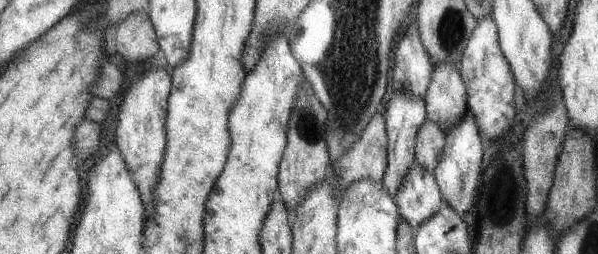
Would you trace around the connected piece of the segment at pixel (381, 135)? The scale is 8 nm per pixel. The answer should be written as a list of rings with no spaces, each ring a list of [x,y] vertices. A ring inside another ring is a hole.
[[[377,112],[367,128],[361,130],[359,140],[353,142],[343,156],[333,160],[335,174],[343,180],[343,185],[350,185],[359,180],[382,180],[387,168],[387,133],[386,120]]]

